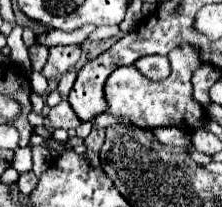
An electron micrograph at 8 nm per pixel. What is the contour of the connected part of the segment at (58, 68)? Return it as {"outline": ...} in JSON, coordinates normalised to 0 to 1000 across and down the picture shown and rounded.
{"outline":[[[239,222],[239,232],[221,232],[221,290],[194,329],[194,367],[248,377],[248,367],[293,357],[302,338],[320,338],[338,319],[356,271],[365,271],[356,222]]]}

